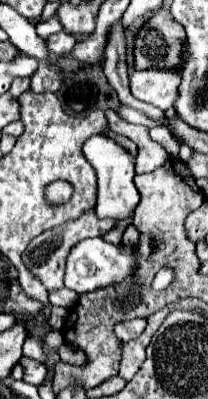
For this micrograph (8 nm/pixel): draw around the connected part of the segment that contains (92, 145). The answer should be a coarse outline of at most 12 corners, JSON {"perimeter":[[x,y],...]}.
{"perimeter":[[93,135],[83,155],[99,183],[97,215],[123,221],[139,203],[135,157]]}

